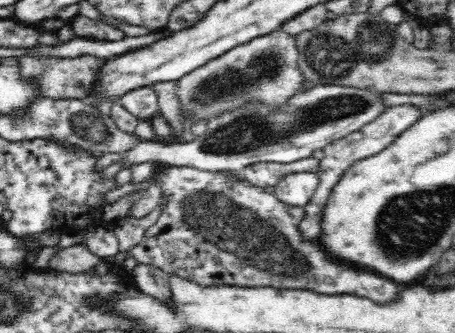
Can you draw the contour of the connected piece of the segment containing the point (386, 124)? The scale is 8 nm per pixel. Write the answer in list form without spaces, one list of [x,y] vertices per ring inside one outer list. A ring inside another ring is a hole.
[[[401,104],[390,106],[382,115],[379,115],[373,122],[363,126],[359,130],[329,143],[323,148],[325,156],[320,160],[320,171],[318,172],[319,184],[313,198],[304,206],[305,220],[299,223],[299,229],[305,239],[319,240],[323,230],[323,210],[329,200],[332,188],[340,179],[340,176],[358,160],[379,154],[385,150],[402,132],[405,132],[412,124],[415,124],[423,115],[424,110],[413,104]]]

